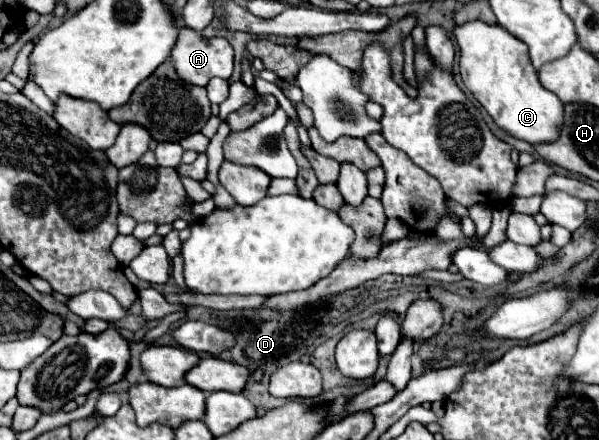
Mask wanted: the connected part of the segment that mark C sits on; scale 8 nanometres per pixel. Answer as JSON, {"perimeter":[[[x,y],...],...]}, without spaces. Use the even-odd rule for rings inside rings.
{"perimeter":[[[467,21],[465,25],[455,25],[453,35],[461,49],[461,79],[473,97],[487,109],[493,121],[509,135],[531,145],[555,141],[563,119],[563,103],[539,83],[537,71],[529,61],[527,45],[509,35],[501,25],[489,25],[485,21]]]}

